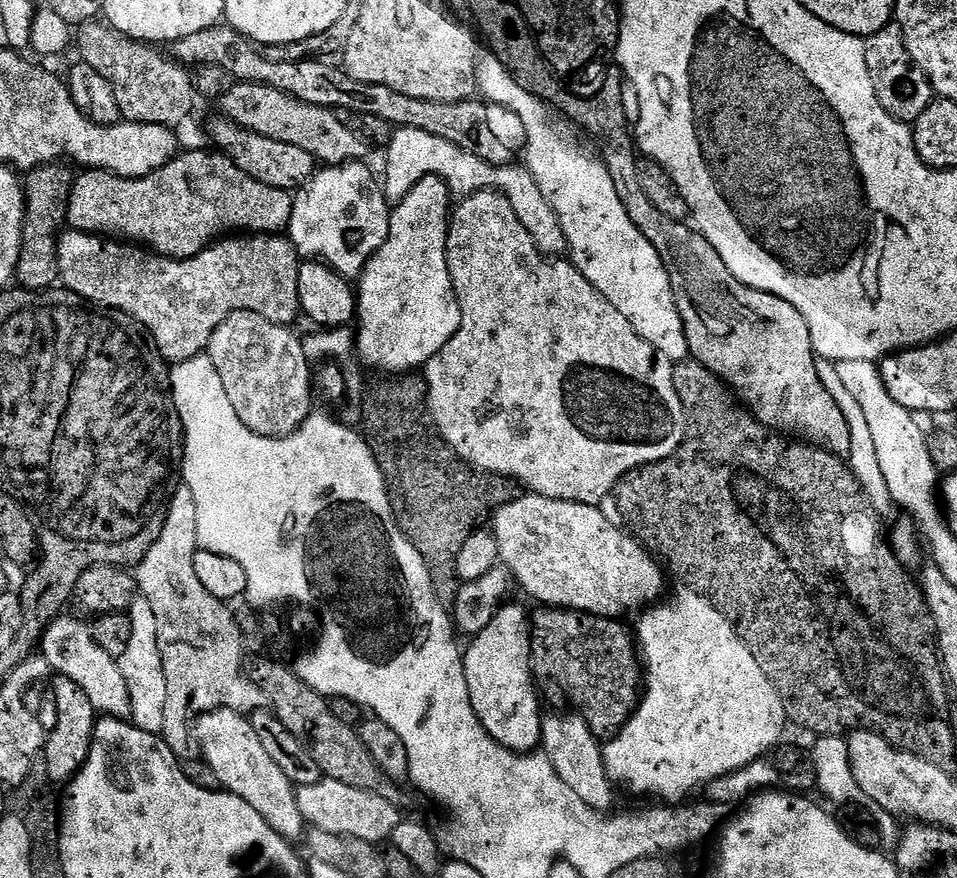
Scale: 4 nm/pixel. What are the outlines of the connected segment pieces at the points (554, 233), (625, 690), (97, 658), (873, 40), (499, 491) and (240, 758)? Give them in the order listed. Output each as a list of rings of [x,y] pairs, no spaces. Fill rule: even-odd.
[[[396,128],[394,134],[392,141],[388,144],[388,177],[383,177],[382,180],[384,194],[389,201],[399,202],[403,200],[405,194],[419,180],[427,176],[441,176],[448,183],[448,191],[456,198],[465,198],[473,196],[475,192],[487,192],[489,190],[503,192],[510,194],[516,213],[523,220],[526,230],[530,230],[530,234],[534,238],[536,245],[540,247],[541,252],[545,254],[560,254],[565,251],[564,223],[560,221],[560,215],[556,213],[551,202],[544,197],[542,190],[538,188],[538,182],[534,182],[534,178],[528,173],[527,167],[513,166],[511,164],[491,164],[466,150],[462,150],[458,146],[454,146],[450,142],[446,142],[446,138],[438,138],[434,134],[426,134],[426,130]]]
[[[551,606],[537,607],[537,612],[531,613],[530,619],[532,621],[532,675],[536,677],[541,685],[552,683],[554,687],[561,688],[562,691],[568,692],[568,696],[573,700],[575,711],[584,717],[590,726],[592,733],[597,738],[611,738],[620,732],[626,726],[626,722],[632,717],[632,713],[636,710],[636,705],[640,702],[642,695],[642,661],[638,655],[638,644],[632,636],[628,633],[628,628],[624,624],[619,624],[621,621],[616,618],[609,618],[607,616],[594,616],[590,612],[573,612],[571,610],[563,613],[564,620],[560,620],[556,624],[556,616],[558,616],[557,609]]]
[[[61,614],[45,628],[39,651],[46,658],[46,662],[50,662],[53,673],[72,679],[81,686],[93,702],[97,713],[117,718],[131,717],[132,698],[126,678],[122,678],[118,660],[100,647],[95,641],[93,629],[88,624],[84,625],[78,617],[68,615]]]
[[[893,22],[864,40],[866,70],[870,70],[870,82],[874,82],[874,94],[878,102],[895,120],[914,122],[930,106],[934,99],[932,83],[928,75],[912,61],[910,50],[904,44],[904,31]]]
[[[380,374],[375,378],[377,380],[370,381],[364,392],[363,435],[388,481],[388,496],[392,500],[392,512],[400,529],[412,539],[413,546],[424,555],[432,571],[436,595],[448,602],[455,601],[462,583],[456,573],[456,556],[460,555],[462,546],[466,546],[466,540],[481,527],[480,519],[487,512],[488,515],[495,513],[503,504],[514,502],[525,495],[526,489],[511,476],[498,476],[494,472],[481,472],[473,468],[449,446],[428,407],[428,385],[423,375]]]
[[[216,708],[197,717],[194,736],[223,789],[242,798],[257,810],[266,822],[290,842],[305,835],[308,822],[297,802],[297,789],[263,747],[249,717],[229,708]]]

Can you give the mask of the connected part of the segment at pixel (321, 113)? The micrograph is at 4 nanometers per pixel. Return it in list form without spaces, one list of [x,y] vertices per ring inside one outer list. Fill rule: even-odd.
[[[236,82],[227,94],[219,97],[218,104],[224,107],[221,108],[223,115],[234,123],[254,134],[302,146],[306,154],[310,154],[324,166],[360,162],[368,152],[364,145],[365,137],[357,129],[345,124],[333,109],[302,102],[282,90],[274,90],[274,86]]]

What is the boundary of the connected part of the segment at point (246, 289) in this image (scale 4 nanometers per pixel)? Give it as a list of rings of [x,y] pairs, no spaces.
[[[68,230],[59,237],[59,241],[63,287],[76,292],[84,300],[106,308],[117,308],[138,318],[138,322],[150,330],[160,353],[169,362],[189,360],[207,353],[212,335],[232,312],[262,314],[270,322],[292,326],[295,325],[296,312],[298,316],[302,308],[299,286],[302,260],[291,239],[280,234],[240,234],[235,238],[224,238],[189,260],[172,260],[143,246],[117,242],[90,232]]]

